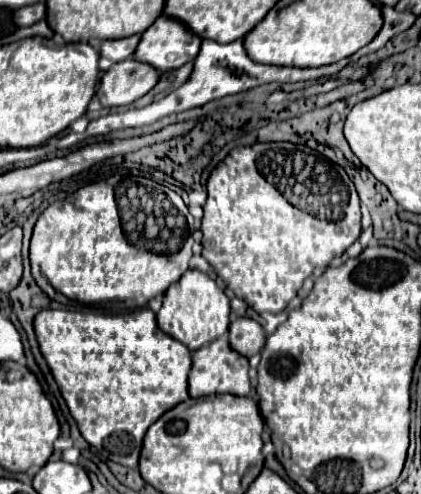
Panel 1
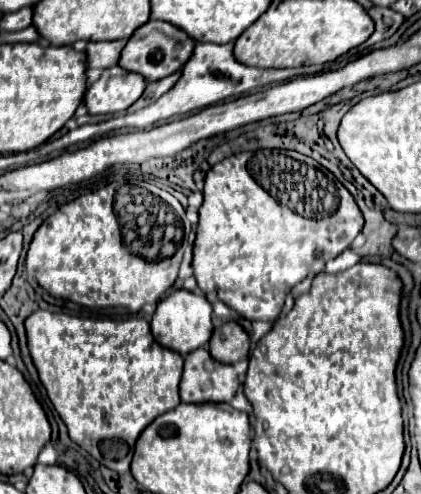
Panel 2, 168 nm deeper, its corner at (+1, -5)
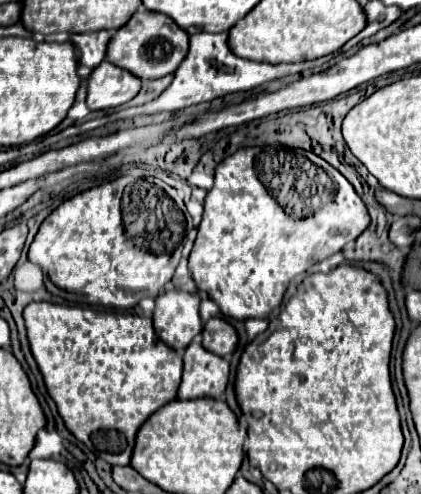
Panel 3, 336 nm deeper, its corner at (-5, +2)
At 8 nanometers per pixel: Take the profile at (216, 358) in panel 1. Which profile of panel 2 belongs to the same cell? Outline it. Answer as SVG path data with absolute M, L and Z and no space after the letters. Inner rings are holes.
M197 348L185 356L179 384L181 402L229 402L237 388L239 380L233 366L213 360L207 348Z

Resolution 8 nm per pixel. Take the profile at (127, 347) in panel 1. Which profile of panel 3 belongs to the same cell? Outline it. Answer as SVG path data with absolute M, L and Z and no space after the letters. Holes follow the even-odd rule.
M45 301L29 303L23 317L31 352L43 373L49 395L57 403L57 411L63 417L65 427L107 463L121 467L129 465L139 427L159 407L177 399L183 357L155 335L151 317L63 307Z

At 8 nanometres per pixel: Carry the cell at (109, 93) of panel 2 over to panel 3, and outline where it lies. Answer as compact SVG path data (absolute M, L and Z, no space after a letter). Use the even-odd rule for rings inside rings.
M103 61L95 67L87 85L87 105L91 111L111 109L131 101L141 89L141 79L125 69Z

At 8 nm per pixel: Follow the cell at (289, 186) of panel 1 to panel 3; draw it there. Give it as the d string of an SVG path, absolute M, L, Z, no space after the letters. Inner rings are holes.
M267 145L267 147L245 147L245 149L239 149L237 153L233 153L233 155L225 157L225 159L223 159L223 161L221 161L221 163L217 165L217 169L215 169L215 185L213 185L213 189L209 191L209 195L205 197L205 213L203 213L203 221L201 221L201 225L199 225L199 235L197 235L197 239L195 239L195 247L193 247L191 255L189 255L189 269L191 269L191 273L193 273L193 279L195 279L197 287L199 287L201 291L205 291L205 293L207 293L207 295L209 295L209 297L211 297L211 299L213 299L213 301L215 301L215 303L219 305L219 309L221 309L221 311L223 311L225 315L229 315L229 317L235 317L235 319L249 319L249 317L267 317L267 315L269 315L269 313L271 313L273 309L277 309L277 307L281 305L281 301L283 301L283 295L285 295L285 289L287 289L287 285L289 285L289 281L291 281L291 279L295 279L297 275L303 275L303 273L305 273L305 271L307 271L307 269L309 269L311 265L315 265L315 263L321 263L321 261L323 261L323 259L327 259L329 255L333 255L333 253L341 251L341 249L343 249L343 247L345 247L345 245L347 245L349 241L355 241L355 239L357 239L357 237L359 237L359 235L361 235L361 233L363 233L363 231L367 229L367 225L369 225L369 213L367 213L367 207L363 205L361 197L359 197L359 195L355 193L353 185L351 185L351 183L349 183L349 181L347 181L347 179L345 179L345 177L343 177L343 175L339 173L339 171L335 171L333 167L329 167L329 171L327 171L327 165L329 165L329 163L327 163L325 159L319 159L319 157L317 157L315 153L311 153L311 151L301 151L301 149L281 147L281 145ZM257 159L259 159L259 169L275 169L275 173L259 173L259 171L255 169L255 163L257 163ZM315 173L327 173L327 177L331 177L331 181L327 181L327 185L315 185ZM307 177L311 179L311 185L315 185L315 187L321 187L321 193L323 193L323 197L321 197L321 207L319 207L319 197L315 197L315 187L311 189L311 187L307 187L307 185L305 185L305 183L307 183ZM287 183L289 183L289 185L293 185L293 187L297 187L297 189L293 189L293 191L307 191L307 193L309 193L309 199L311 199L311 201L293 201L293 195L291 195L291 193L285 193L285 185L287 185Z

